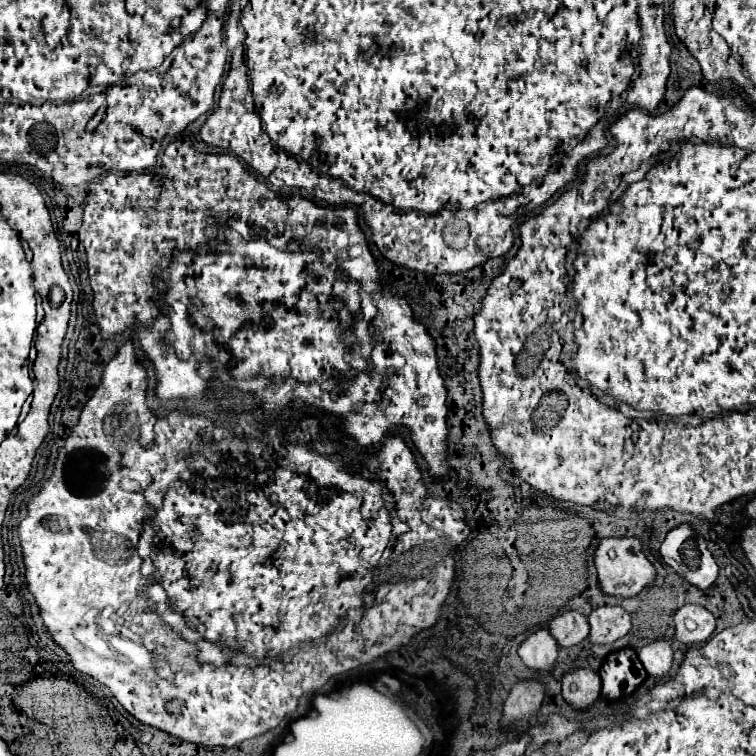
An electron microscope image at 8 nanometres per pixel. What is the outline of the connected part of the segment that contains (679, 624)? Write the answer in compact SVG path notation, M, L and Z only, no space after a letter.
M684 604L676 616L676 640L684 644L702 644L714 632L716 620L710 610L698 604Z

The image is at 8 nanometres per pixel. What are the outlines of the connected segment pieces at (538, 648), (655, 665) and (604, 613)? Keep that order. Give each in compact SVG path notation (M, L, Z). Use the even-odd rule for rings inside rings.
M542 628L520 644L518 654L524 664L534 670L552 670L558 658L558 642L548 628Z
M654 640L646 644L644 648L640 648L638 658L642 660L648 674L668 674L672 666L672 640Z
M600 606L590 616L590 640L606 644L622 638L630 630L630 616L622 606Z

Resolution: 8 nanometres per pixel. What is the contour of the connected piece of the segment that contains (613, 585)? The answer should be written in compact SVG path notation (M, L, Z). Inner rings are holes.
M622 536L622 538L602 538L594 548L594 566L598 570L600 586L606 594L614 594L620 598L636 596L650 584L656 576L654 566L642 554L642 542L636 536Z

